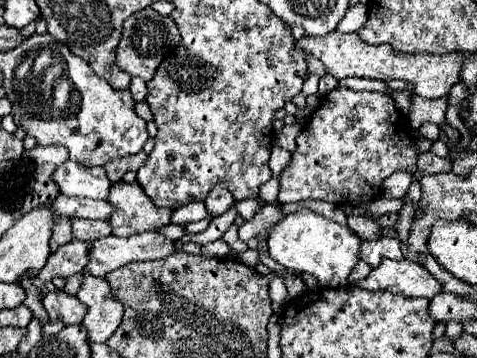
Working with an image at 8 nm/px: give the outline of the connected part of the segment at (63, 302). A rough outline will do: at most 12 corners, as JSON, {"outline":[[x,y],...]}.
{"outline":[[64,291],[46,293],[50,321],[78,325],[86,305]]}

